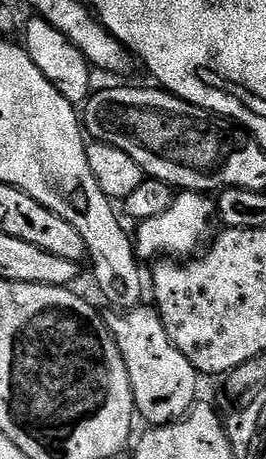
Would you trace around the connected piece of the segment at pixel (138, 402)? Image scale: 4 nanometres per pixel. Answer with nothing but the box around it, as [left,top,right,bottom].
[107,306,199,427]

